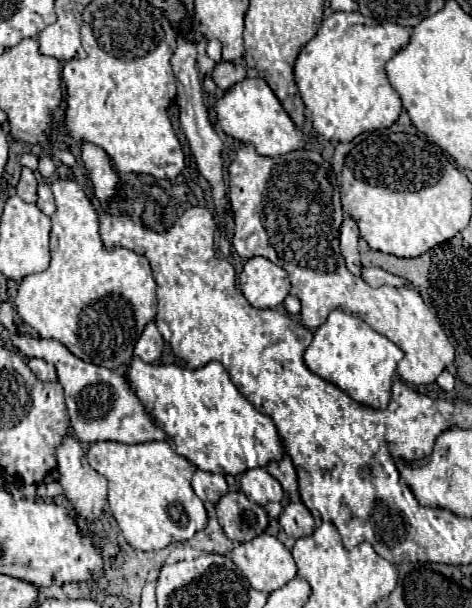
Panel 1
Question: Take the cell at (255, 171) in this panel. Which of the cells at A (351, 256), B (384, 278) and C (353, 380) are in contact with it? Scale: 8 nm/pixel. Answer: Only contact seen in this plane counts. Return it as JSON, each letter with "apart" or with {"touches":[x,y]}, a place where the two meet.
{"A":{"touches":[340,251]},"B":{"touches":[382,285]},"C":{"touches":[372,328]}}

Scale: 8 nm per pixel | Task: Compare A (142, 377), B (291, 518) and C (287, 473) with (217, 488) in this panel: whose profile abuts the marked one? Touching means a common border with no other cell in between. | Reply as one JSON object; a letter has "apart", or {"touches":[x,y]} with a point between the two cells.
{"A":{"touches":[211,472]},"B":"apart","C":"apart"}

